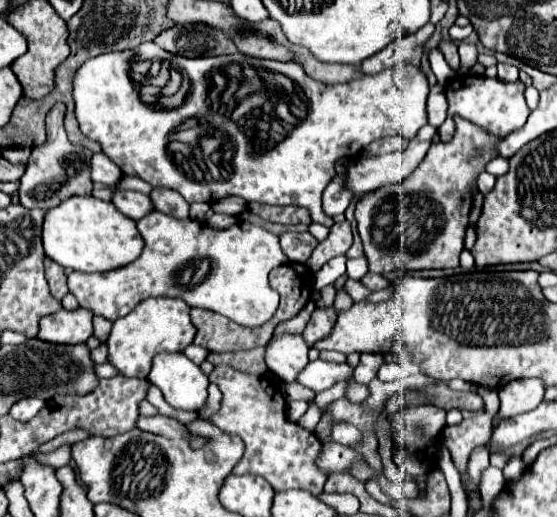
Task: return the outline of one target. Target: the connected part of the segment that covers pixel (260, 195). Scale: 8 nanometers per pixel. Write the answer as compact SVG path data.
M152 42L140 44L134 50L108 52L86 60L72 78L76 120L82 134L102 146L102 152L122 170L122 176L138 176L152 188L176 190L190 204L212 204L236 194L246 202L302 206L314 222L330 228L334 220L322 210L322 192L336 176L336 160L356 160L364 146L384 136L412 140L426 124L428 80L420 70L420 52L410 62L398 62L388 70L344 84L322 84L310 78L300 64L272 62L240 52L214 58L182 58L170 54L166 60L188 76L190 82L186 100L174 110L156 110L140 100L130 80L130 64L138 60L152 60Z

